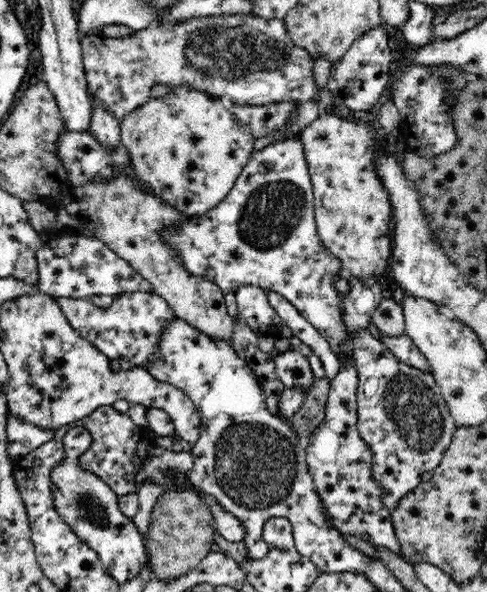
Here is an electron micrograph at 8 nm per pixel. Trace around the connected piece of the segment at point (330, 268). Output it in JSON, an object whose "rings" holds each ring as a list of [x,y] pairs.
{"rings":[[[291,134],[289,137],[284,137],[284,139],[271,142],[263,149],[256,151],[250,158],[250,161],[244,166],[242,173],[238,176],[238,179],[236,179],[236,183],[234,183],[234,187],[230,189],[230,193],[218,203],[217,207],[214,207],[214,209],[204,213],[202,216],[194,216],[189,220],[184,221],[184,223],[180,223],[174,230],[160,230],[160,236],[162,236],[162,240],[164,240],[172,250],[176,251],[176,254],[178,254],[178,257],[182,260],[184,267],[186,267],[186,272],[214,282],[224,294],[235,292],[240,287],[246,285],[260,287],[267,292],[282,294],[294,308],[299,310],[300,315],[303,315],[320,332],[320,335],[328,341],[332,352],[338,357],[338,362],[340,362],[340,364],[345,362],[345,359],[348,357],[348,351],[351,349],[346,348],[346,345],[348,345],[348,338],[342,319],[342,299],[338,296],[338,290],[335,289],[335,278],[340,278],[341,275],[344,275],[345,273],[342,267],[342,261],[340,261],[338,257],[332,255],[330,251],[327,251],[327,248],[319,239],[315,221],[314,196],[310,172],[308,171],[308,162],[306,162],[306,156],[304,155],[304,144],[302,144],[302,140],[300,140],[298,135]]]}

